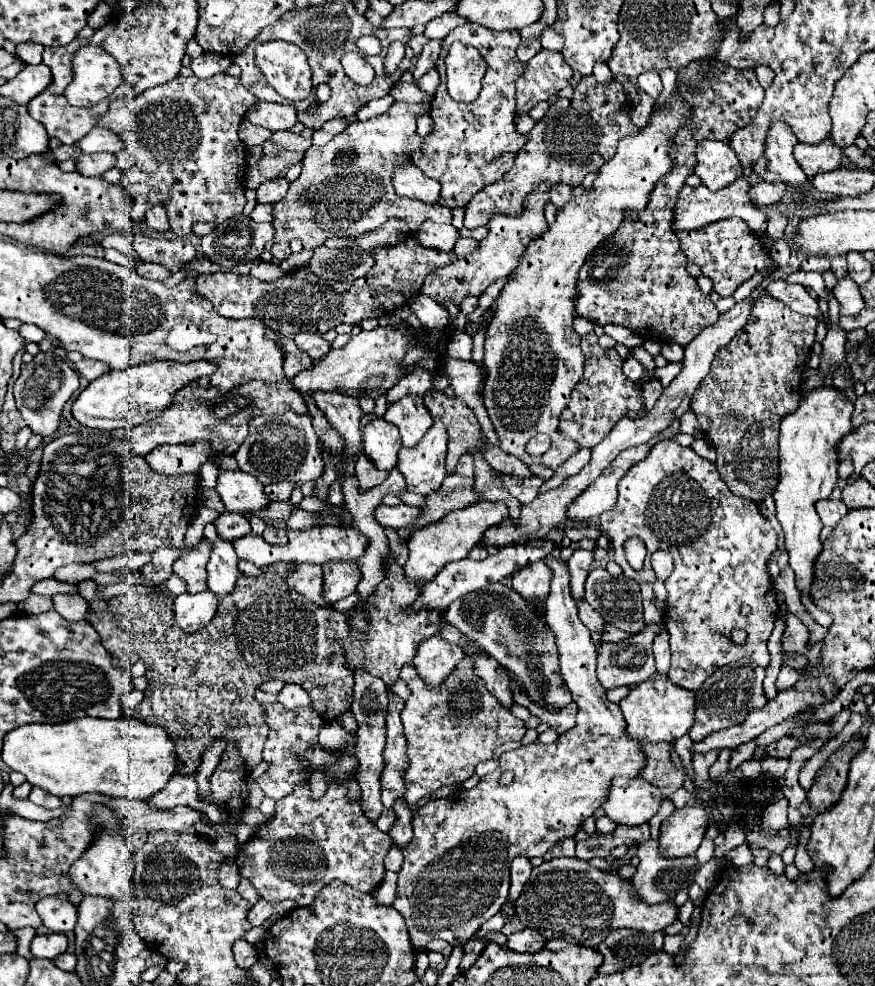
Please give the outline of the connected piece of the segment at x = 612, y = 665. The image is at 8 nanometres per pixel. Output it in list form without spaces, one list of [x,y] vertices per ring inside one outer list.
[[[648,625],[638,635],[630,635],[628,639],[622,639],[618,643],[600,641],[596,645],[598,681],[602,683],[604,689],[612,689],[612,687],[620,687],[620,685],[638,685],[656,673],[656,665],[654,665],[654,657],[652,657],[652,641],[660,629],[662,629],[662,625]]]

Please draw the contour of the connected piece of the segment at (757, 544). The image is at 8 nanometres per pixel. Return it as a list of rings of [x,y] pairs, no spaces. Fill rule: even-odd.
[[[660,441],[652,447],[650,457],[630,467],[630,471],[622,477],[618,485],[618,501],[614,509],[600,515],[602,533],[608,535],[614,547],[614,561],[622,567],[624,575],[636,579],[638,583],[654,583],[656,575],[650,565],[650,557],[658,549],[666,549],[674,557],[674,571],[664,581],[668,589],[668,605],[664,615],[666,631],[670,633],[670,649],[672,649],[672,665],[668,677],[690,691],[696,691],[718,667],[734,663],[738,659],[750,659],[760,667],[768,667],[770,655],[766,649],[766,641],[774,629],[774,621],[778,615],[776,593],[770,585],[768,561],[776,551],[776,531],[762,517],[758,505],[746,497],[736,497],[726,483],[720,479],[714,463],[696,455],[690,447],[682,447],[674,441]],[[628,537],[640,537],[646,543],[648,555],[644,561],[644,569],[634,573],[624,555],[624,543]],[[748,605],[750,613],[742,615],[740,609]],[[732,629],[744,629],[748,639],[744,645],[736,645],[730,639]]]

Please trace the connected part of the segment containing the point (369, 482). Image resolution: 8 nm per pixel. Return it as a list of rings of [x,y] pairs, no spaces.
[[[360,453],[358,455],[354,473],[356,473],[358,483],[360,483],[362,489],[372,489],[372,487],[380,485],[382,481],[386,481],[386,477],[388,477],[388,471],[376,469],[376,465],[370,461],[370,457],[366,453]]]

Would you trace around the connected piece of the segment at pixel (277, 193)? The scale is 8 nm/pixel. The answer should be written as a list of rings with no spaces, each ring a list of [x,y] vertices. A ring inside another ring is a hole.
[[[282,177],[280,181],[266,181],[262,183],[258,189],[256,189],[256,195],[258,195],[258,203],[276,203],[280,201],[286,191],[288,191],[288,185],[290,181],[286,177]]]

